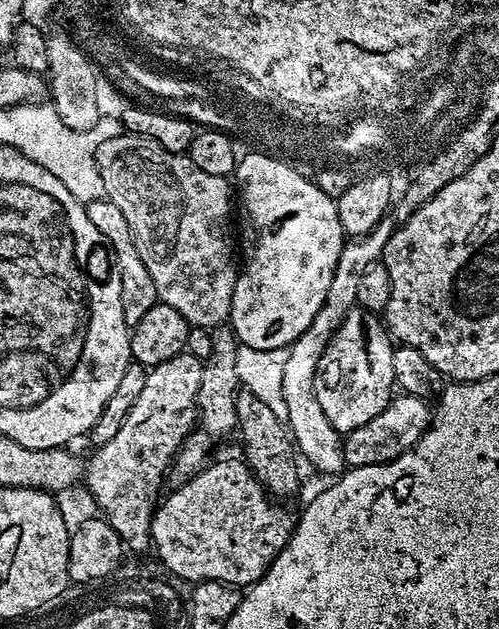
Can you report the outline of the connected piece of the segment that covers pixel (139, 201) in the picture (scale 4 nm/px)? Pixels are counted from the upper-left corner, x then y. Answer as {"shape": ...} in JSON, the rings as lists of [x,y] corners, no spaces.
{"shape":[[[112,134],[101,146],[97,146],[97,170],[101,170],[101,182],[105,182],[105,197],[113,202],[113,206],[121,209],[125,214],[125,222],[129,222],[129,230],[133,234],[133,242],[137,246],[137,254],[141,254],[141,262],[145,262],[145,270],[153,277],[153,286],[157,286],[159,303],[165,306],[173,306],[181,318],[185,318],[193,328],[213,329],[219,324],[228,323],[233,302],[233,290],[235,289],[235,277],[237,264],[231,261],[231,212],[233,216],[233,188],[228,177],[217,174],[205,174],[205,170],[199,169],[191,161],[190,155],[178,152],[167,152],[157,144],[146,140],[144,136],[132,136],[130,134]]]}

